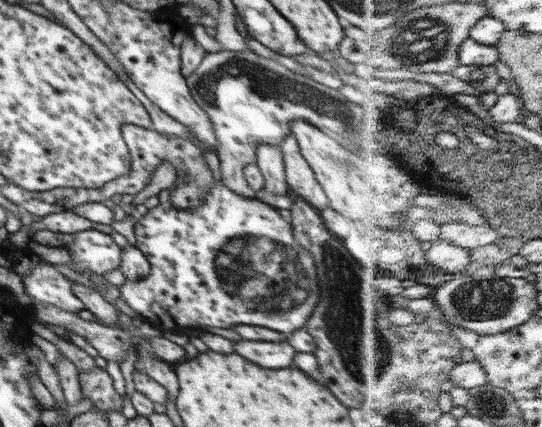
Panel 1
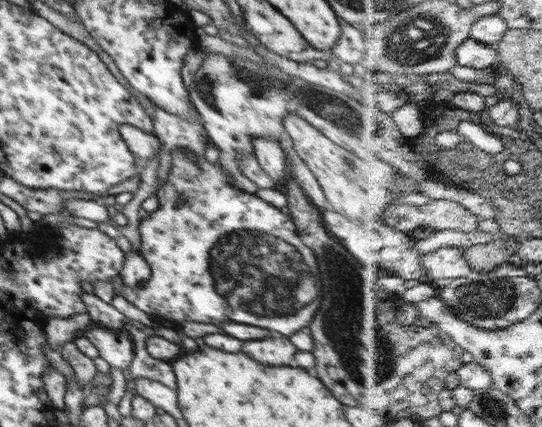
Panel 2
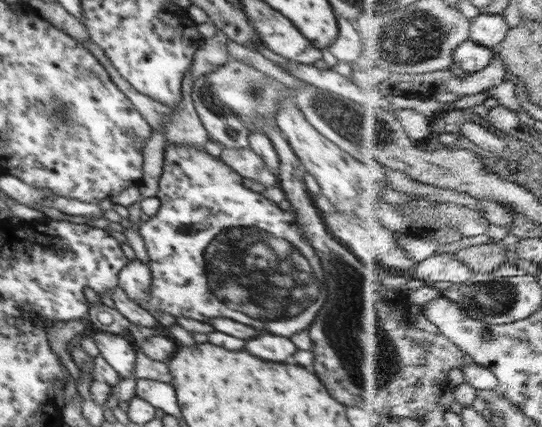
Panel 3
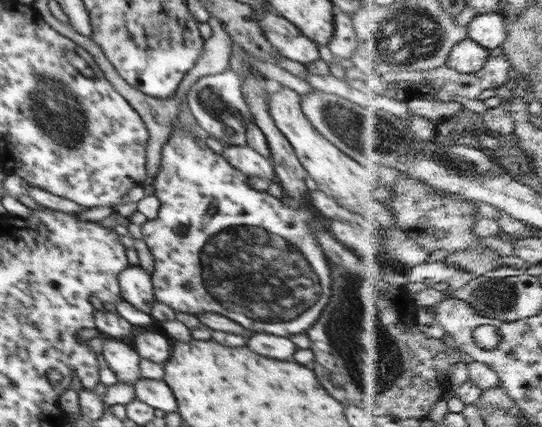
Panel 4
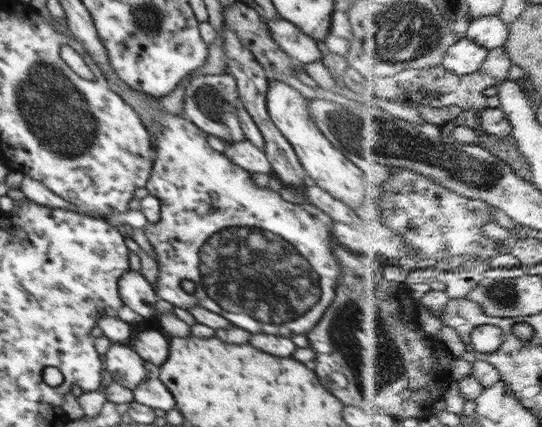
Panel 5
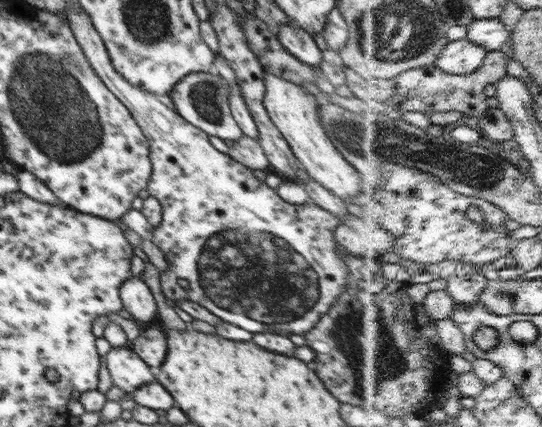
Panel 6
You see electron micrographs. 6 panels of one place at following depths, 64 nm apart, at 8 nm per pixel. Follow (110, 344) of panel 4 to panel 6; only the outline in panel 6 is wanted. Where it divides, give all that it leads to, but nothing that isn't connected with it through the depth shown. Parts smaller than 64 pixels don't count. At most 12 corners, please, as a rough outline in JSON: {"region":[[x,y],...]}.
{"region":[[112,348],[105,356],[113,386],[133,394],[155,381],[132,350]]}

